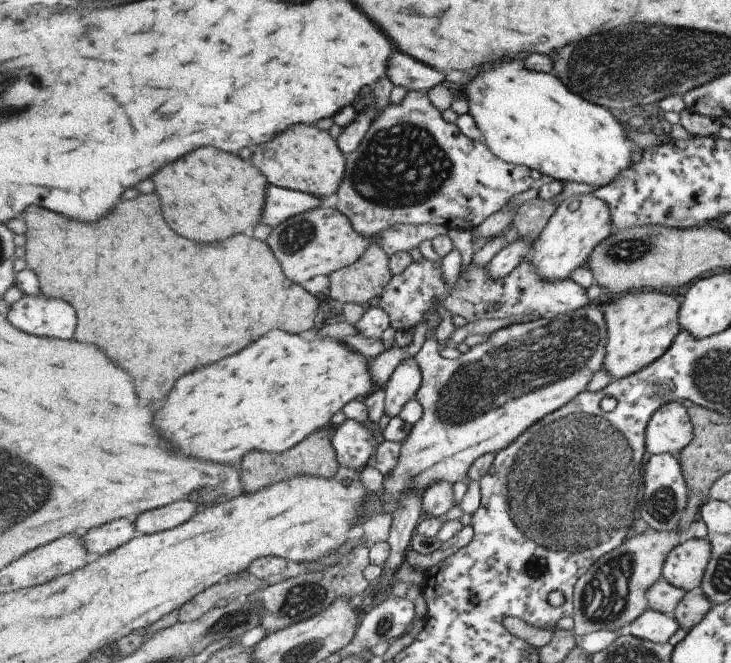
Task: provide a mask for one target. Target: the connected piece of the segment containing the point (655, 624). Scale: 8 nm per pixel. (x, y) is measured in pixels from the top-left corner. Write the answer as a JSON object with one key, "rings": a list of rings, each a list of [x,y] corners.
{"rings":[[[649,608],[637,620],[629,624],[627,633],[643,640],[665,644],[679,630],[677,622],[675,616],[671,618],[665,613]]]}

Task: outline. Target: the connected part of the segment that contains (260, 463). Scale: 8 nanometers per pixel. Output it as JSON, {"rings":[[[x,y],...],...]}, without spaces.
{"rings":[[[326,428],[313,433],[295,448],[281,454],[252,452],[244,458],[240,469],[241,480],[245,486],[243,495],[249,496],[249,494],[255,494],[255,492],[267,488],[267,486],[273,486],[273,484],[284,480],[291,480],[295,476],[301,476],[301,474],[333,478],[340,470],[340,464],[337,460],[336,448],[333,446],[332,432]]]}

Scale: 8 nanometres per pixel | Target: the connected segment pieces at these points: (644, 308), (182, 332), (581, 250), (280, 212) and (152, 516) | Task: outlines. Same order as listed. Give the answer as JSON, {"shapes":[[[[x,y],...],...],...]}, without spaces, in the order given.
{"shapes":[[[[661,291],[629,292],[604,307],[608,321],[609,344],[605,368],[611,378],[621,380],[659,360],[676,342],[681,328],[681,296]]],[[[141,194],[135,200],[121,202],[109,216],[97,222],[71,220],[45,208],[27,208],[23,220],[27,232],[21,266],[37,276],[38,290],[47,297],[71,300],[81,308],[81,336],[77,340],[97,344],[111,360],[127,370],[131,368],[129,364],[143,362],[143,374],[137,374],[137,390],[141,398],[159,406],[165,404],[165,398],[181,376],[241,352],[271,328],[301,334],[318,326],[320,296],[313,296],[301,284],[287,280],[279,260],[265,242],[249,240],[243,234],[225,240],[225,244],[187,240],[165,222],[157,194]]],[[[592,193],[575,194],[565,199],[551,217],[547,228],[538,236],[529,261],[533,264],[537,276],[541,276],[541,280],[545,282],[569,280],[575,270],[586,267],[596,248],[613,232],[615,228],[609,204]]],[[[269,184],[264,222],[274,228],[292,216],[303,215],[304,212],[319,208],[324,199],[315,194]]],[[[191,500],[175,502],[169,506],[157,507],[134,517],[135,526],[143,535],[152,535],[189,522],[197,514],[197,504]]]]}

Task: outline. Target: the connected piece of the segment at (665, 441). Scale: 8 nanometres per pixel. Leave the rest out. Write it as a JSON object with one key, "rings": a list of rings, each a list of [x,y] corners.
{"rings":[[[683,401],[671,402],[656,412],[652,418],[652,422],[649,423],[646,435],[649,456],[667,453],[679,456],[680,452],[692,443],[693,437],[696,435],[696,427],[693,424],[688,409],[694,405],[695,404],[692,402],[686,407],[683,406]]]}

